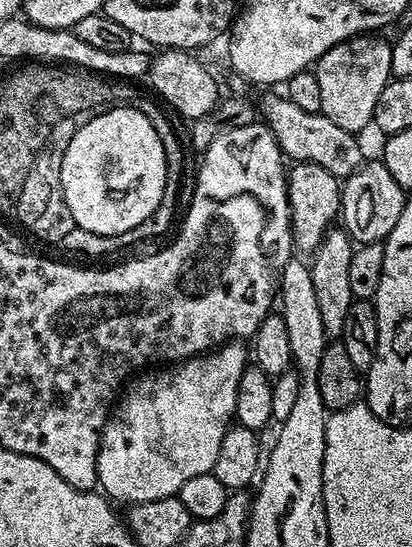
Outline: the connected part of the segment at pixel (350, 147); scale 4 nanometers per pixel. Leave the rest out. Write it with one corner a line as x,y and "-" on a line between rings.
284,95
265,97
259,104
259,112
272,130
282,155
286,159
291,158
290,161
322,166
338,180
351,175
364,161
365,154
358,142
360,139
354,133
343,130
320,112
300,109

